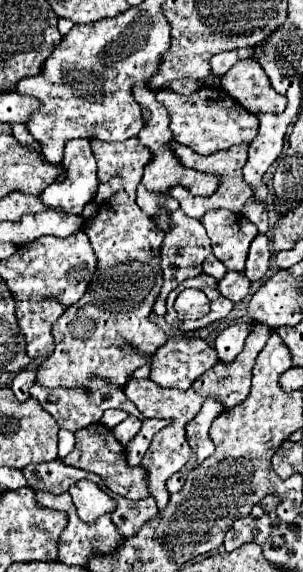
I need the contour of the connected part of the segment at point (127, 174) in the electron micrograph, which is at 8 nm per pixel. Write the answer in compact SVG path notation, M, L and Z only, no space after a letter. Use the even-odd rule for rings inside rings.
M136 137L122 143L92 141L92 153L98 163L98 179L108 181L118 173L124 187L100 205L98 217L82 225L82 231L88 233L98 257L98 269L84 297L70 305L52 325L56 349L36 367L36 381L50 389L82 387L92 375L124 387L130 373L146 363L144 353L154 353L168 339L166 333L150 321L154 301L162 287L160 245L164 233L156 229L150 217L136 205L136 185L140 183L144 165L152 159L152 153ZM122 343L132 343L138 353L122 353Z

